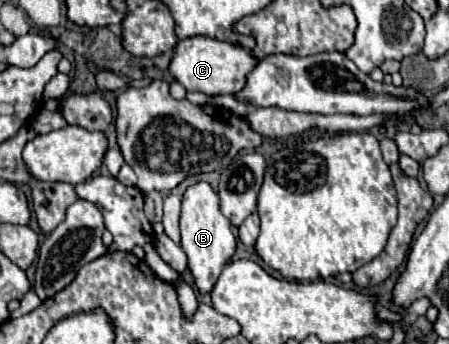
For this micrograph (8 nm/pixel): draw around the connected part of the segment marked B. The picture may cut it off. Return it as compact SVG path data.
M200 182L190 186L182 198L182 216L180 216L180 232L182 232L182 250L188 256L188 270L194 278L196 290L200 294L212 292L220 272L232 260L236 252L236 238L230 230L228 218L220 212L218 194L210 188L210 184Z

